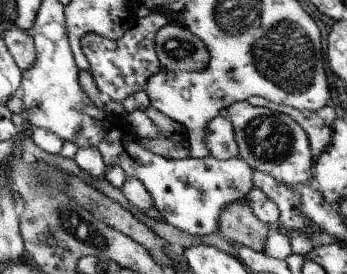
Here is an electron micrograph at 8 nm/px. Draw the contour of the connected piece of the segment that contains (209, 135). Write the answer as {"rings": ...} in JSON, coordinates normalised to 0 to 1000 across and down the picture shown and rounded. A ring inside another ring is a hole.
{"rings":[[[634,420],[614,431],[597,456],[588,511],[597,511],[602,566],[640,588],[663,577],[692,577],[674,467],[660,434],[654,438]]]}

